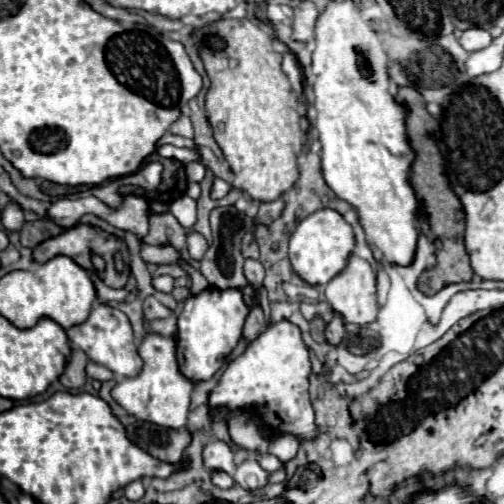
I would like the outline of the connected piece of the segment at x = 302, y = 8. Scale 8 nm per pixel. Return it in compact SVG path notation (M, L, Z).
M301 1L295 7L295 17L293 17L293 39L309 43L313 39L315 31L315 21L319 17L317 7L311 1Z

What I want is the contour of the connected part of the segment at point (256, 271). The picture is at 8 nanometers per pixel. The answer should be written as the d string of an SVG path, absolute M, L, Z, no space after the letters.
M245 259L245 277L255 291L259 291L263 287L263 275L265 275L265 269L259 261Z

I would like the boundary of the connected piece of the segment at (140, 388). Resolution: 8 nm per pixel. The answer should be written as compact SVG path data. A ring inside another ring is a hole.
M149 333L143 343L139 345L139 355L143 359L143 369L137 377L129 377L119 381L111 397L133 417L141 421L149 421L155 425L163 425L167 429L181 429L187 423L189 401L193 383L185 379L179 371L177 357L175 357L175 341L171 337L163 337L157 333Z

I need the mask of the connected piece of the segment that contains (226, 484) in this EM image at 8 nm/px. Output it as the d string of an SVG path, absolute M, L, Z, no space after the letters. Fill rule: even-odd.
M215 471L215 473L211 473L211 479L213 479L213 483L215 483L217 487L221 487L221 489L235 487L233 477L231 477L231 475L227 475L227 473L223 473L223 471Z

